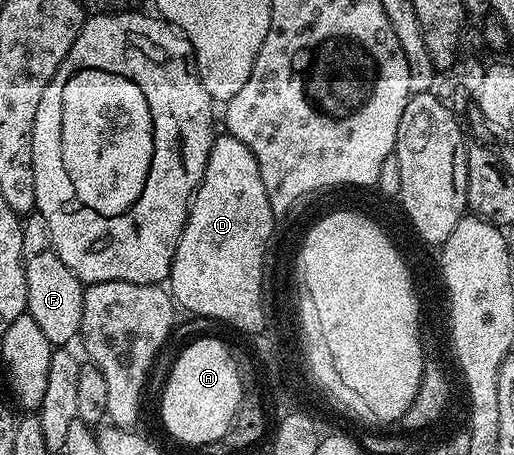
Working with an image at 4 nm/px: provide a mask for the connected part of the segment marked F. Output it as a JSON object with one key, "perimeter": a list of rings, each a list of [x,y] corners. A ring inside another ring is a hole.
{"perimeter":[[[31,212],[23,218],[22,221],[24,227],[24,234],[22,235],[22,259],[24,260],[24,274],[26,275],[26,299],[28,300],[27,313],[29,313],[34,319],[34,323],[38,323],[39,329],[42,331],[42,335],[46,335],[46,339],[50,339],[50,343],[54,347],[68,347],[71,346],[71,341],[74,342],[80,336],[80,328],[82,327],[82,299],[84,298],[85,286],[76,278],[74,271],[70,271],[70,267],[66,267],[66,263],[62,263],[62,259],[58,255],[58,251],[52,245],[52,236],[50,231],[46,227],[46,219],[42,219],[42,215],[38,212]]]}

